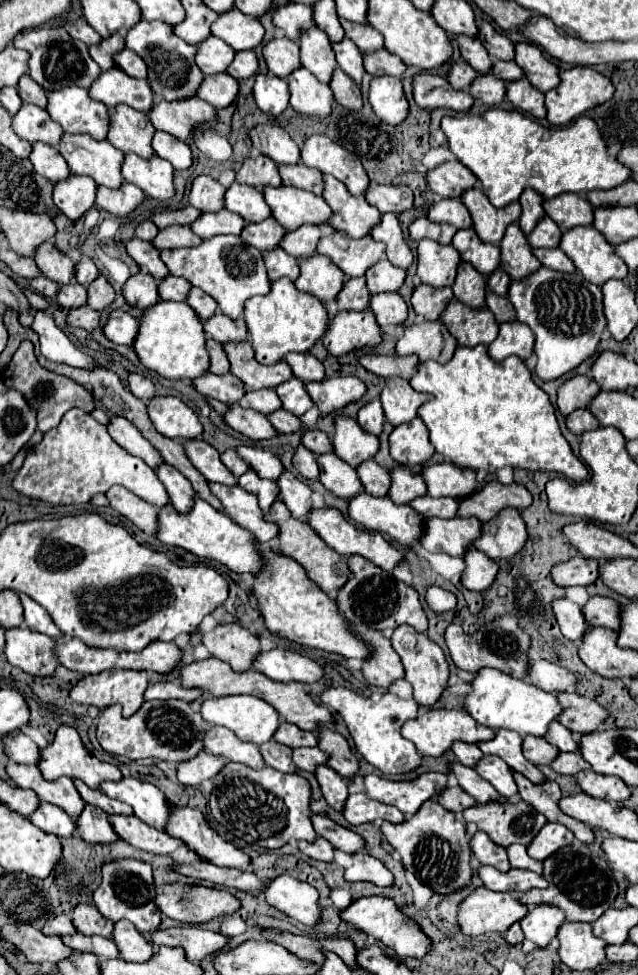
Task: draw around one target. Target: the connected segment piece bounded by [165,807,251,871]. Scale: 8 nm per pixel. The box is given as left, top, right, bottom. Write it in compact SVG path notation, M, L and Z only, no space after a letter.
M175 807L173 819L169 819L169 827L165 831L171 837L187 843L191 851L195 851L201 859L211 861L221 867L235 867L241 871L251 871L251 859L231 843L223 841L203 819L199 809Z

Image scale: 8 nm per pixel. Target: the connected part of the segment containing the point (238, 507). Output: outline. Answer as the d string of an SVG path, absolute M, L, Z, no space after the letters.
M209 481L211 493L221 501L225 513L239 523L243 529L251 531L251 535L259 543L267 543L277 535L275 523L269 523L263 519L263 513L257 505L257 497L243 491L239 485L221 485L221 483L211 483Z

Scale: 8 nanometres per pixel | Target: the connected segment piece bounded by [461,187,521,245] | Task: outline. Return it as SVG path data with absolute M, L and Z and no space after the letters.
M473 187L461 195L463 205L469 209L471 219L473 219L473 229L479 235L481 241L499 245L507 225L519 221L521 217L521 205L519 201L509 203L503 209L497 209L489 203L481 187Z

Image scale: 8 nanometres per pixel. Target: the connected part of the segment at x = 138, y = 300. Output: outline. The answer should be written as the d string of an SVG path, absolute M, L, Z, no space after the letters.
M137 273L123 285L123 295L131 307L137 307L145 311L147 307L153 307L159 303L159 291L157 281L149 273Z

